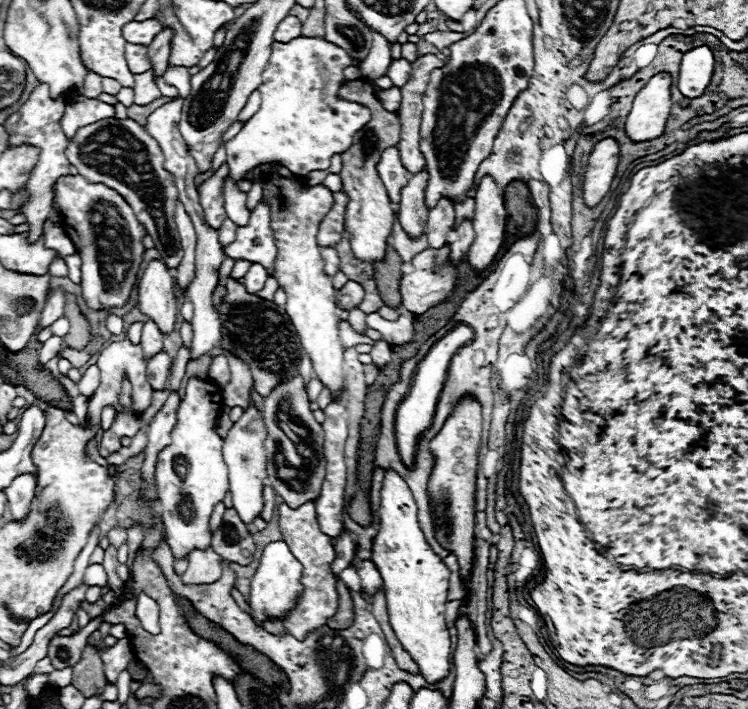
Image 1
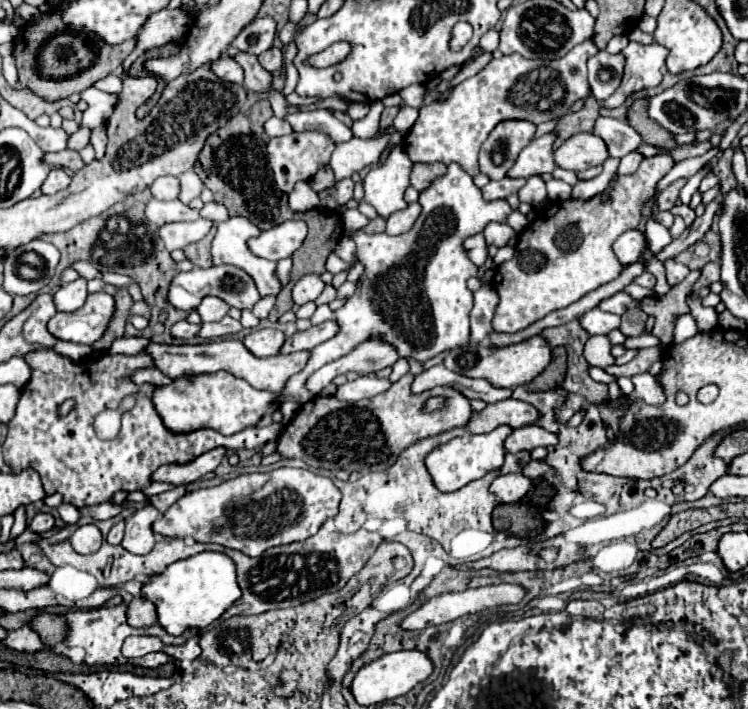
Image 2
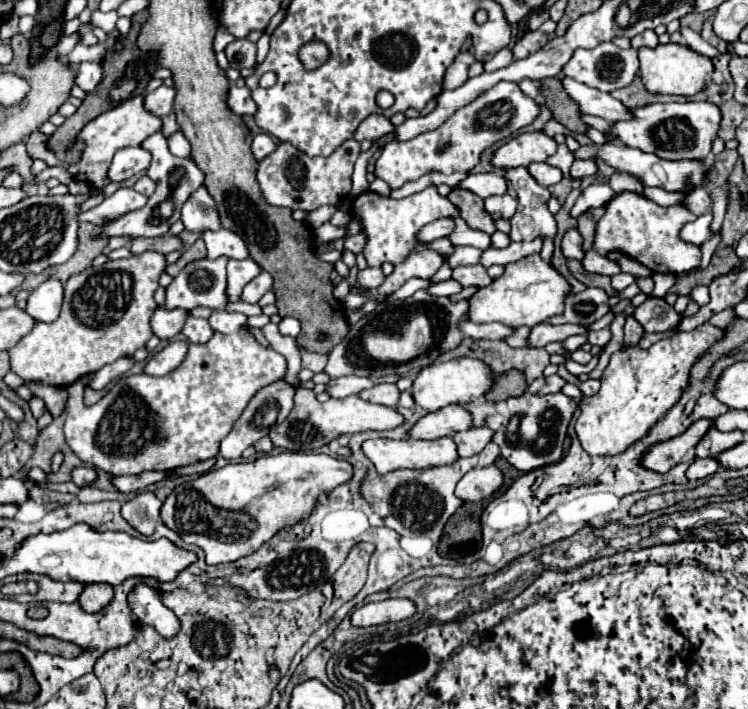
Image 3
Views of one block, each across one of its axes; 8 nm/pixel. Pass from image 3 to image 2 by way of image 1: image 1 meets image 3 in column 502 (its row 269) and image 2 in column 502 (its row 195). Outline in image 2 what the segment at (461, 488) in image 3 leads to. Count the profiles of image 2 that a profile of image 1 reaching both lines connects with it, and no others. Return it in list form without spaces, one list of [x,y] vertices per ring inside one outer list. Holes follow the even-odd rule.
[[[506,474],[506,476],[498,476],[492,482],[490,492],[496,494],[498,502],[512,504],[522,500],[530,488],[532,488],[532,480],[526,478],[524,474]]]

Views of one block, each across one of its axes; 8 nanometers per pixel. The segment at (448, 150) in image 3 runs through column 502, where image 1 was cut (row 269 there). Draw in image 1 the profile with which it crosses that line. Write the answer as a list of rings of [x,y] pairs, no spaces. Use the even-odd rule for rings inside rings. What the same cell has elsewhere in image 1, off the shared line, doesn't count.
[[[80,174],[56,180],[56,200],[64,218],[64,232],[82,258],[82,296],[90,308],[124,306],[138,282],[142,264],[142,238],[146,228],[136,222],[130,204],[106,184],[90,184]]]

